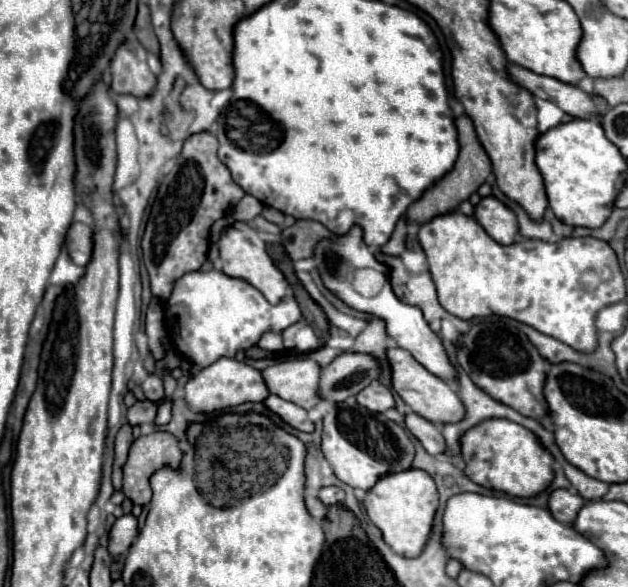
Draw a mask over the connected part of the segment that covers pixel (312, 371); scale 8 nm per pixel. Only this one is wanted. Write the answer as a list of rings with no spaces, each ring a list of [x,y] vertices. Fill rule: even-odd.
[[[290,359],[264,369],[262,375],[270,393],[304,409],[312,409],[322,401],[320,371],[322,367],[312,359]]]

